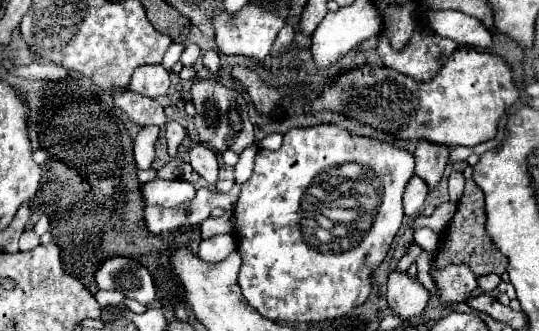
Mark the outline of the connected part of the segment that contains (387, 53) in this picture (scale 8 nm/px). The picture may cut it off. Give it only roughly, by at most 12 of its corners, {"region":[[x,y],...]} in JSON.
{"region":[[416,32],[404,52],[380,40],[378,54],[388,68],[414,80],[432,80],[440,56],[458,42]]}

